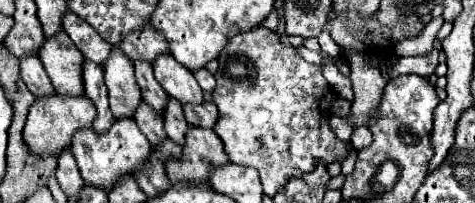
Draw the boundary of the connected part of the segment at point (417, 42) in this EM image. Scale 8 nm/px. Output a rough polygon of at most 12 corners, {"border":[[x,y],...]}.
{"border":[[443,18],[431,20],[419,36],[403,38],[393,56],[427,56]]}

